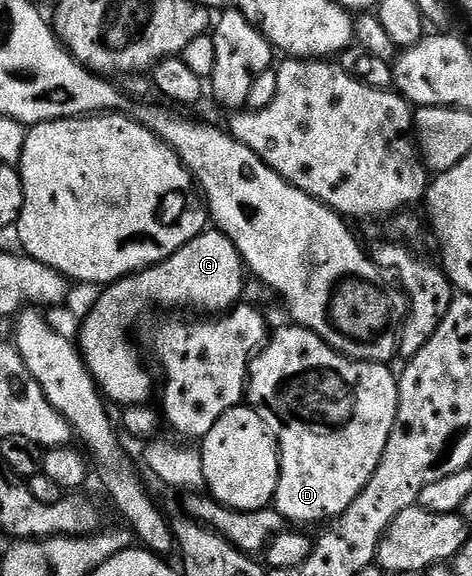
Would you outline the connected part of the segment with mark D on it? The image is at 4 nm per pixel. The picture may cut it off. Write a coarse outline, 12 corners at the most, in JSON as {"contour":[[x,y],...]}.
{"contour":[[273,329],[245,399],[278,438],[272,501],[333,521],[368,486],[398,376]]}

